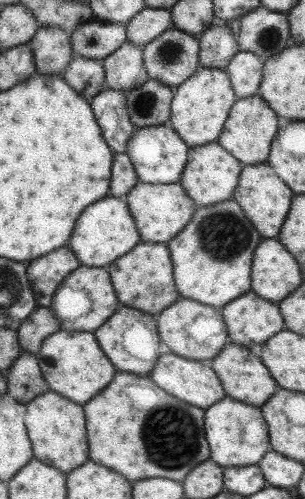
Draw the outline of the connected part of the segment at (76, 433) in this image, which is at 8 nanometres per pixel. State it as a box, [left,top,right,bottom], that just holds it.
[23,390,89,474]

